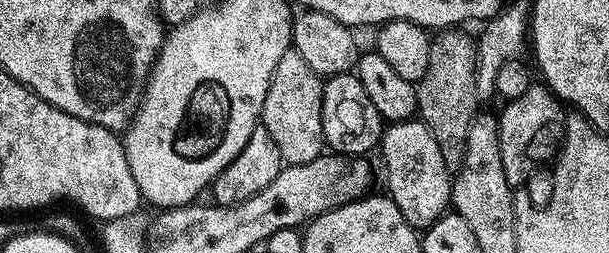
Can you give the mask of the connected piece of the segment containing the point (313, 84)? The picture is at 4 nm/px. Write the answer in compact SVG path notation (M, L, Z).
M291 48L283 52L279 65L275 67L275 76L271 88L267 88L267 100L261 109L260 125L271 132L275 148L279 148L282 163L293 165L307 164L323 154L325 137L323 136L323 96L325 84L322 75L307 64L300 52Z

